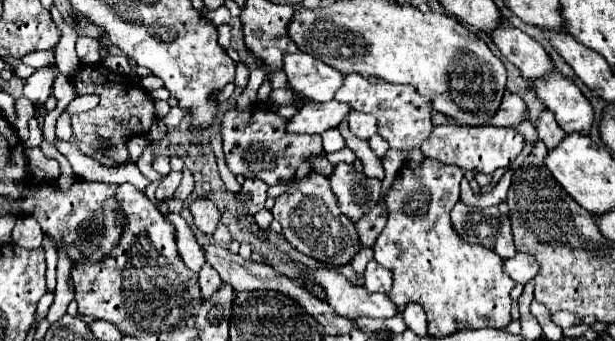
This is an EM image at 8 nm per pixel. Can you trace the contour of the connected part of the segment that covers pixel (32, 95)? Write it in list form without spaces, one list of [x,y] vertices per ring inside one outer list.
[[[48,66],[48,68],[38,68],[24,84],[24,96],[30,98],[30,102],[34,104],[36,108],[36,120],[38,120],[38,126],[44,124],[44,116],[46,116],[46,100],[50,96],[50,88],[52,88],[52,82],[54,82],[54,68]]]

